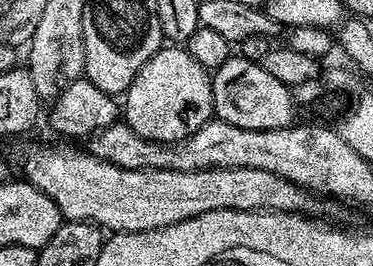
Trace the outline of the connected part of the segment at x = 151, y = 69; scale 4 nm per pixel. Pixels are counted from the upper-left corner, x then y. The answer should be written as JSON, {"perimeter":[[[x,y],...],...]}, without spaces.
{"perimeter":[[[178,44],[157,50],[140,68],[124,95],[124,121],[136,133],[153,142],[179,142],[196,132],[214,114],[214,84],[204,67]]]}

